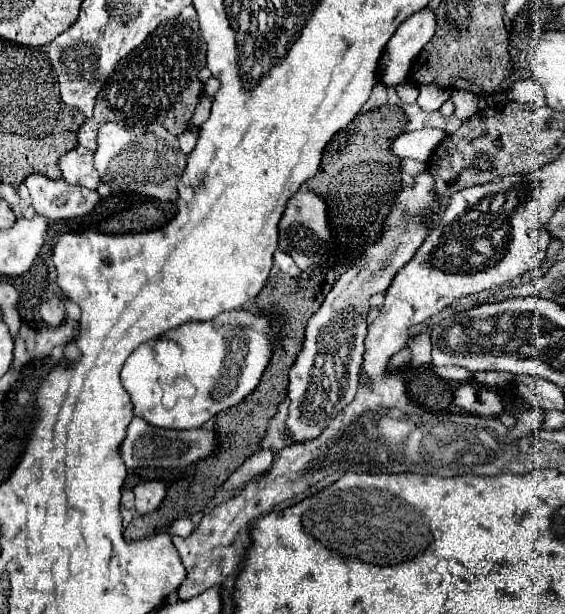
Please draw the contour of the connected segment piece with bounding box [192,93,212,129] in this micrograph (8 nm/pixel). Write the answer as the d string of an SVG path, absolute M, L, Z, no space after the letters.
M202 95L202 99L200 99L200 103L198 103L198 109L196 109L196 113L194 113L194 117L192 117L192 123L200 129L200 125L208 119L208 115L210 115L210 105L212 105L212 97L210 95Z

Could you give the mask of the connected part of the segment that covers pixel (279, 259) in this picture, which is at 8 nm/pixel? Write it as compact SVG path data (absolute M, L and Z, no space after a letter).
M276 251L274 253L274 261L278 263L278 267L280 267L280 271L284 271L286 275L290 275L290 277L294 277L294 279L300 279L300 269L298 269L298 265L290 259L284 251Z

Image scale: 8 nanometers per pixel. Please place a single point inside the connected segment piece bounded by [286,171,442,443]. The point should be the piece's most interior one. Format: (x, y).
(324, 379)

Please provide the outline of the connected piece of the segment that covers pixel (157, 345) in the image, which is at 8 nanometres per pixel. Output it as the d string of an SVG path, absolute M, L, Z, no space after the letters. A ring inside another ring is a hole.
M234 309L206 323L182 325L162 339L140 345L122 369L122 383L132 397L134 415L162 429L200 429L208 419L238 405L254 391L270 361L274 341L266 313ZM176 379L190 381L196 387L196 397L186 399L186 405L176 403L176 407L166 409L162 405L162 383Z

